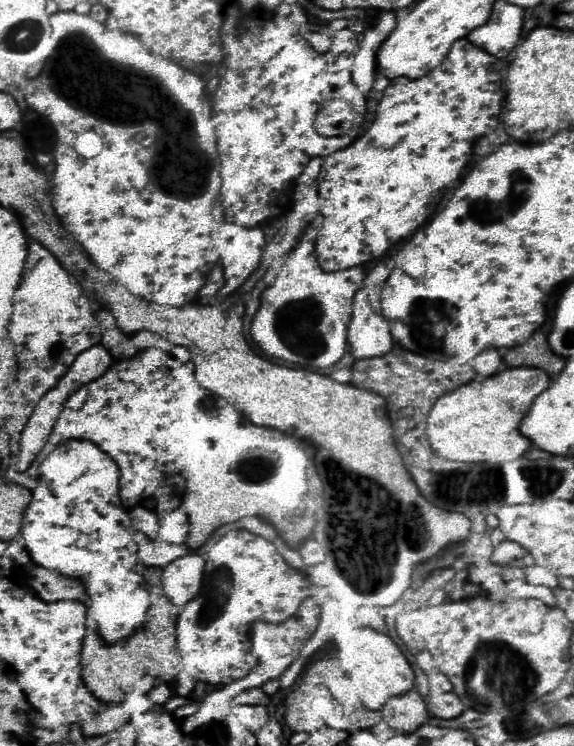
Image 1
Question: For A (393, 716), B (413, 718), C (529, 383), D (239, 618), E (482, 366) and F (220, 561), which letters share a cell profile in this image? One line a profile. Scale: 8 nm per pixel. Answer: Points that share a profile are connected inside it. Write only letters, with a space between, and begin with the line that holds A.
A B
C
D F
E

